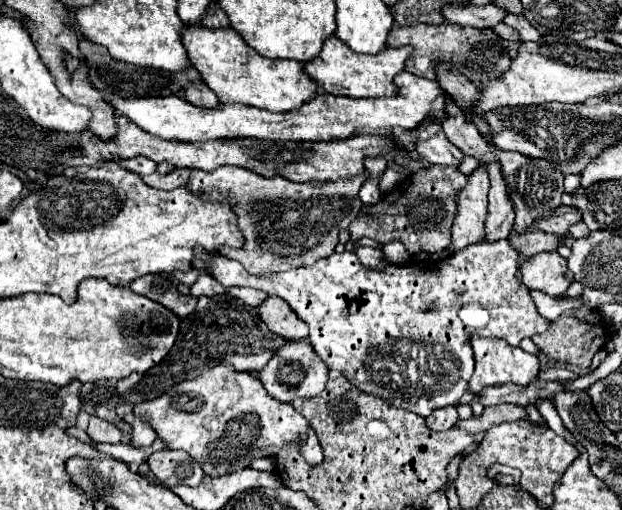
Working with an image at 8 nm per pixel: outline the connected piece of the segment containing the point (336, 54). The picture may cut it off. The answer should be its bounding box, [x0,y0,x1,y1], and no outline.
[304,37,412,97]

